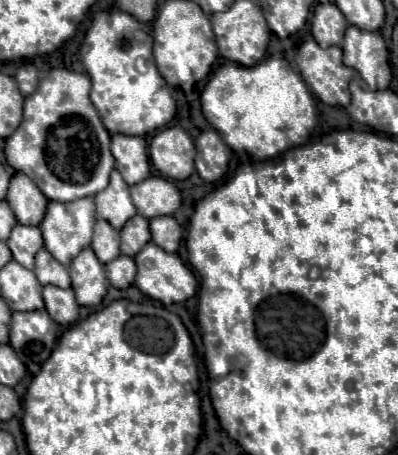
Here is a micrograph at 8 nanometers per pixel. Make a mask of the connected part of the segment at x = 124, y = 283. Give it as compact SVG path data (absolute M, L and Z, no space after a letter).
M118 256L116 260L108 262L104 268L106 268L108 280L110 280L110 284L114 288L124 290L124 288L134 284L134 272L136 272L136 268L134 268L134 260L130 256Z

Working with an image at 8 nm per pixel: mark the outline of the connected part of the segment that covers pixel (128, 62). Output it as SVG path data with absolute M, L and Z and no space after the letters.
M122 10L98 12L80 46L80 54L92 80L90 100L110 134L146 136L174 118L176 100L154 64L152 36L134 16Z

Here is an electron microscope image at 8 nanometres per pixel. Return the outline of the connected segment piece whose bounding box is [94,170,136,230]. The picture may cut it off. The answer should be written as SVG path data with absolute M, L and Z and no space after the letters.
M118 170L110 174L106 190L98 192L94 196L94 202L96 202L96 216L110 222L114 230L120 230L126 224L126 220L130 220L136 214L136 208L130 200L128 184L122 180Z

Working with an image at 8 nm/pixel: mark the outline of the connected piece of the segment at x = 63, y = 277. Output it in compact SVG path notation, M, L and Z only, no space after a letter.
M44 248L36 256L34 274L36 274L36 278L42 286L46 286L46 284L54 284L54 286L60 286L60 288L70 286L68 268L62 266L58 260L54 260L54 256L50 256L50 252L46 252Z

